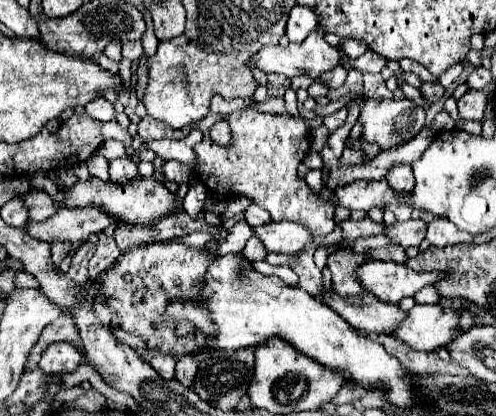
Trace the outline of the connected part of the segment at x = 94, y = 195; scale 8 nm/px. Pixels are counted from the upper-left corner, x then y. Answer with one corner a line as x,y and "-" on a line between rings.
138,176
136,180
130,180
126,184
114,184
114,182
102,182
98,178
86,180
86,182
78,182
74,188
64,190
66,198
64,204
68,204
68,208
84,208
88,204
102,204
102,208
106,208
108,212
114,212
122,224
130,224
130,226
138,226
138,224
152,224
154,220
160,220
166,214
172,214
174,204
176,204
176,194
168,192
168,188
160,182
156,182
154,178
142,178

